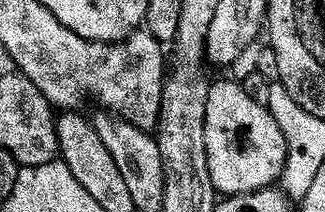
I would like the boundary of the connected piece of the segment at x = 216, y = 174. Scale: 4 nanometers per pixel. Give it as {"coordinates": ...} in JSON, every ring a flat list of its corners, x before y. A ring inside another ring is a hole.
{"coordinates":[[232,79,214,80,207,95,205,155,209,179,218,194,253,193,257,189,270,188,280,178,285,162,285,140,268,108,249,97,238,82]]}

